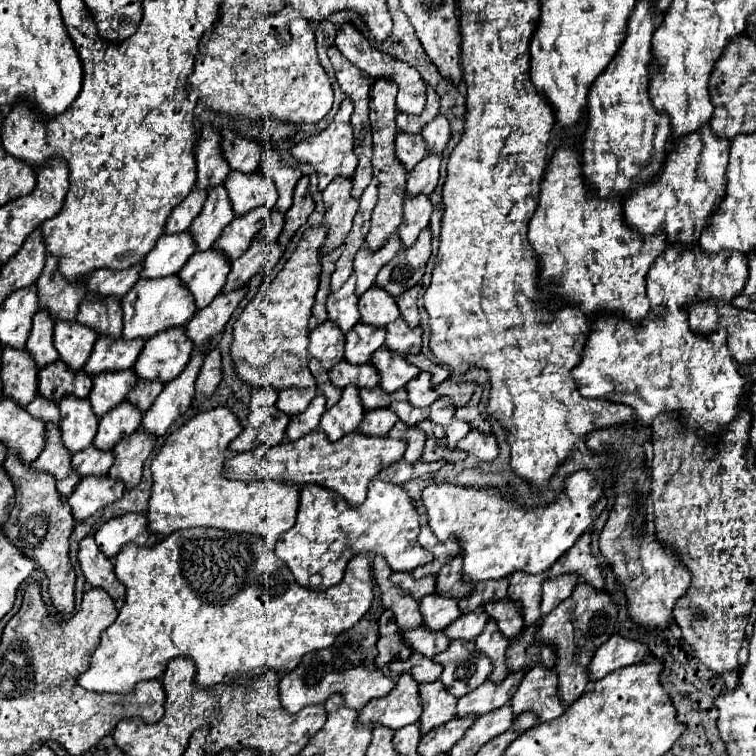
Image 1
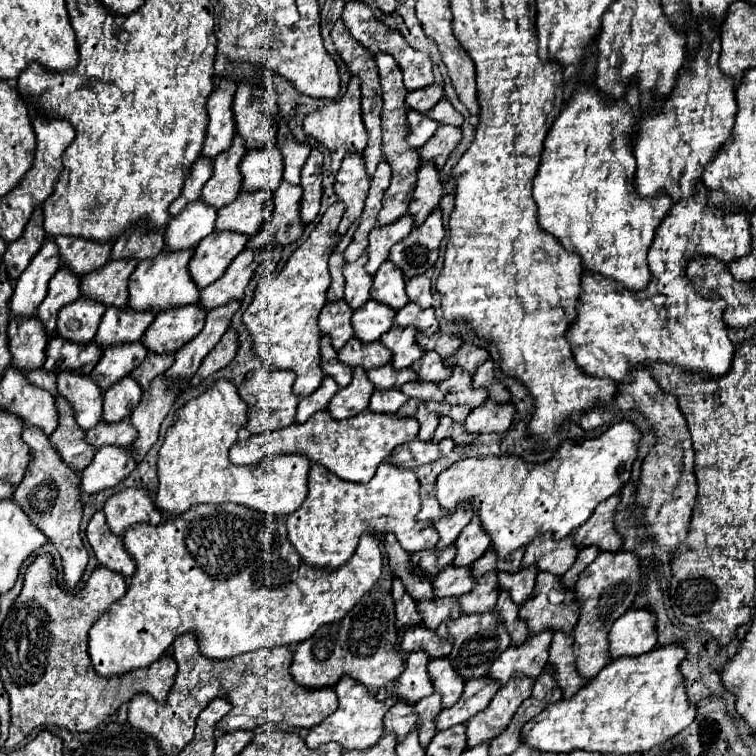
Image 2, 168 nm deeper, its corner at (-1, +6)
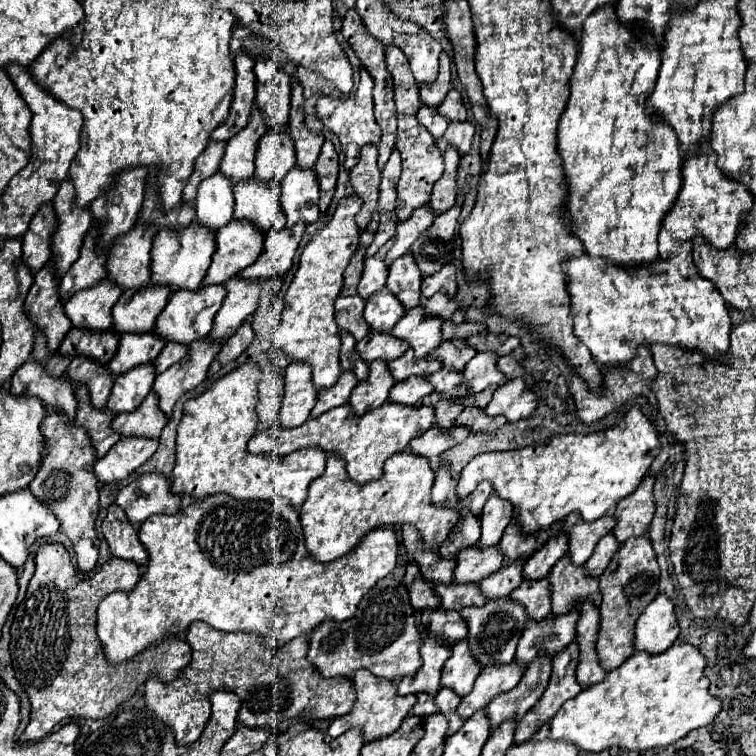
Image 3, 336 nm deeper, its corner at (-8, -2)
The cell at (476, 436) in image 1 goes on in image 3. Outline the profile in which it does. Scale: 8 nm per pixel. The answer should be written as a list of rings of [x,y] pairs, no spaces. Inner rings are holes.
[[[516,377],[494,391],[494,397],[486,407],[486,413],[490,417],[504,415],[510,423],[516,423],[518,419],[528,417],[534,409],[536,393],[526,387],[526,381],[522,377]]]

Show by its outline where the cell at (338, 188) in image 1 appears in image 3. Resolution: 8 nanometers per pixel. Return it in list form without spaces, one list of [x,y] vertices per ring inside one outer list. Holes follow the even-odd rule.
[[[376,145],[362,147],[360,161],[350,169],[350,181],[352,181],[354,193],[364,201],[360,213],[356,215],[356,223],[358,223],[360,229],[364,229],[370,223],[372,213],[374,213],[374,209],[378,205],[380,169],[376,165],[376,159],[378,159]]]

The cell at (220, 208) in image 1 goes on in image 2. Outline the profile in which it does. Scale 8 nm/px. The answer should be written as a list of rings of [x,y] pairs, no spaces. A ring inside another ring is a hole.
[[[235,135],[233,145],[213,161],[213,177],[205,183],[201,193],[201,201],[205,205],[221,209],[233,203],[233,199],[237,199],[241,191],[239,161],[243,159],[243,155],[245,155],[243,139]]]

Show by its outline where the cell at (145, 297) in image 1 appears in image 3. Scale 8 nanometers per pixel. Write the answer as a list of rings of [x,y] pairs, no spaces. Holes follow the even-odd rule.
[[[190,223],[182,229],[160,229],[154,237],[152,247],[152,285],[170,285],[172,289],[200,289],[200,283],[210,267],[212,253],[216,251],[216,235],[208,235],[204,227],[196,227]]]

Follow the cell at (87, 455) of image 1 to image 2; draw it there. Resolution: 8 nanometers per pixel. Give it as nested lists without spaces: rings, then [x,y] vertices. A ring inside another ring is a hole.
[[[129,419],[113,425],[105,425],[103,421],[99,421],[91,431],[85,433],[85,441],[95,449],[107,447],[107,445],[127,447],[129,443],[133,443],[135,437],[137,437],[137,431],[131,427]]]

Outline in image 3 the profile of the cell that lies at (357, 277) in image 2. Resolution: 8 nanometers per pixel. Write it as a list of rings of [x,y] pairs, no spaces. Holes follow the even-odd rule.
[[[388,241],[374,257],[364,261],[364,273],[358,285],[358,295],[368,299],[374,291],[382,289],[386,285],[386,277],[388,277],[388,267],[384,263],[384,257],[388,253],[388,249],[392,247],[392,241]]]

